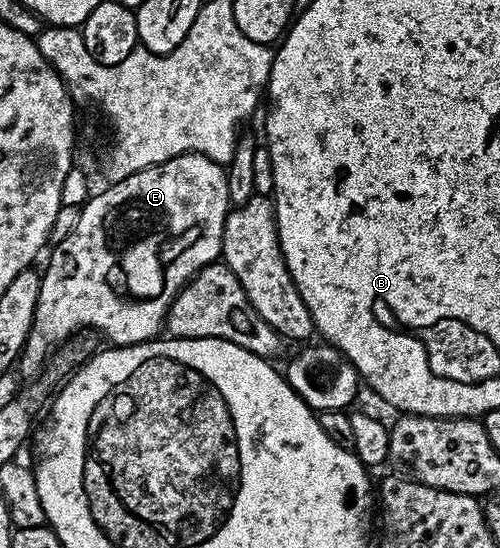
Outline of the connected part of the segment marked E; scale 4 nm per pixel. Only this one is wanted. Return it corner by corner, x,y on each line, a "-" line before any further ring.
183,151
182,154
172,157
168,161
155,163
153,167
146,167
142,171
132,173
124,181
106,185
106,188
99,195
98,192
91,194
90,198
81,206
79,221
77,221
75,228
62,241
53,244
52,250
54,252
51,253
50,260
46,263
46,271
41,272
42,284
38,294
38,304
34,310
34,324
30,327
26,346
23,347
21,356
17,360
17,370
22,370
26,377
37,375
50,352
83,329
93,329
105,338
107,335
111,344
120,347
126,347
130,343
145,343
147,339
155,338
163,330
165,313
170,307
170,302
180,293
182,286
196,272
215,262
222,254
224,221
232,210
226,177
227,168
223,164
217,163
209,154
200,151

